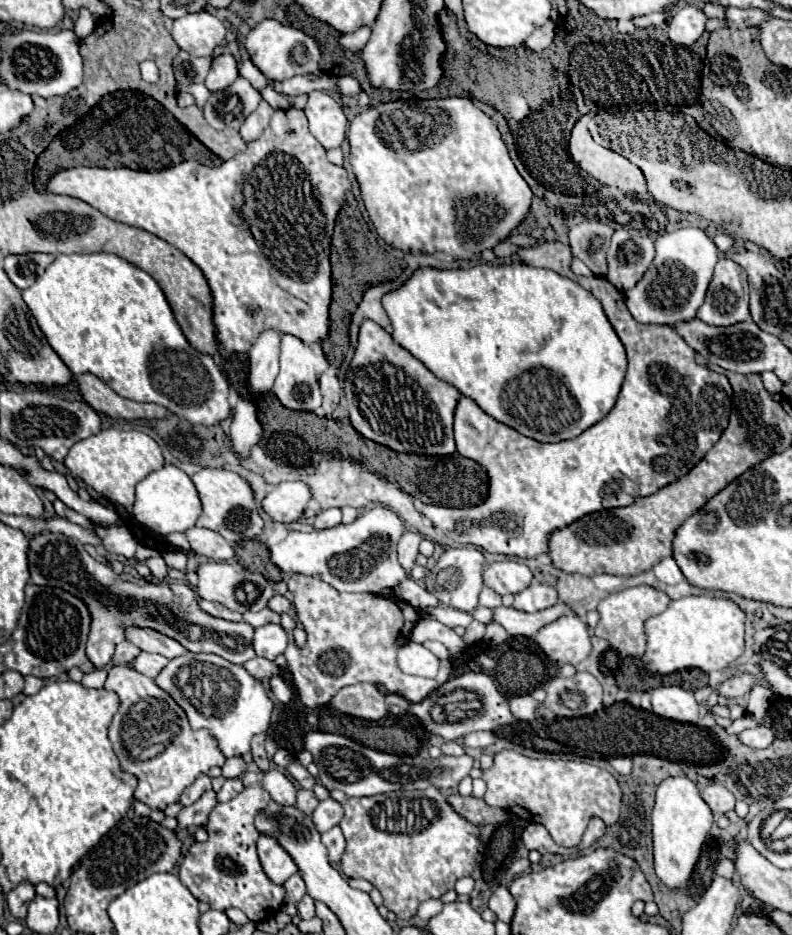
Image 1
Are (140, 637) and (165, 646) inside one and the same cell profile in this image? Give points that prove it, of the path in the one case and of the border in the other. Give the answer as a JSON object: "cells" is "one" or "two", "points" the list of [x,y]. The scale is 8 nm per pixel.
{"cells":"one","points":[[153,642]]}

